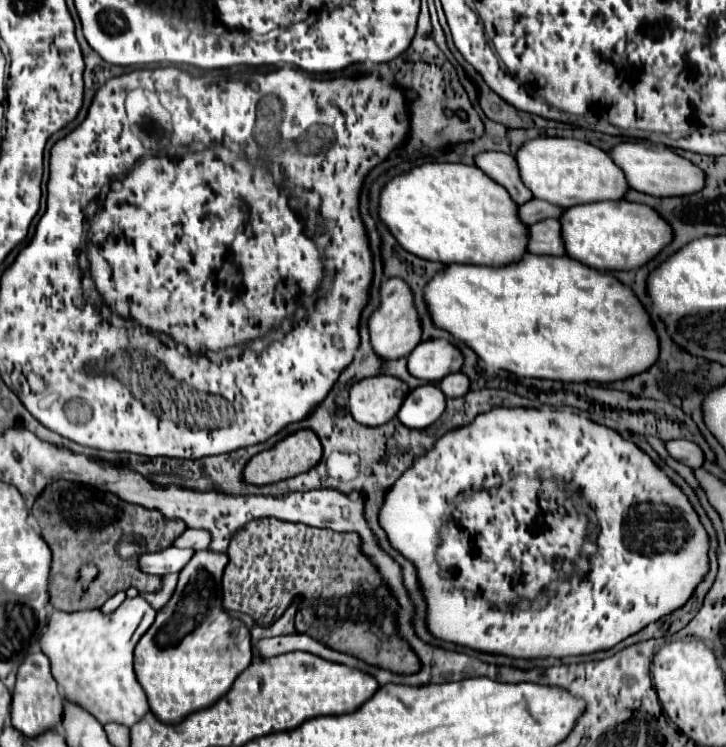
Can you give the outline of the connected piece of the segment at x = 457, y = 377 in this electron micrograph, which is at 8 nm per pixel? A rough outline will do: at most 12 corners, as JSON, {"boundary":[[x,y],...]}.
{"boundary":[[460,371],[438,385],[446,397],[470,391],[470,379]]}

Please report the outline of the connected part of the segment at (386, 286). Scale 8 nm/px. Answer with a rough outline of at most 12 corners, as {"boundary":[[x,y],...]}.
{"boundary":[[386,279],[370,317],[374,351],[400,359],[422,341],[414,295]]}

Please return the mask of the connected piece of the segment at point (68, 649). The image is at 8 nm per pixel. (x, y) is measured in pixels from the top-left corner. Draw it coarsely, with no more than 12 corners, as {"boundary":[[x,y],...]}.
{"boundary":[[54,611],[40,649],[102,725],[150,711],[132,651],[156,611]]}

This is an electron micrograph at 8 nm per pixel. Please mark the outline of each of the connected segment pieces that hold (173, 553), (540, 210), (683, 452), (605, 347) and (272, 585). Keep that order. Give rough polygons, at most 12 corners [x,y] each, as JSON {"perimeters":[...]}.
{"perimeters":[[[168,547],[140,555],[140,571],[164,577],[180,573],[192,549]],[[542,199],[518,207],[526,225],[548,217],[560,219],[564,207]],[[686,439],[668,441],[674,459],[692,469],[704,463],[702,449]],[[570,257],[450,265],[436,327],[522,377],[614,383],[658,333]],[[280,519],[230,539],[224,607],[400,675],[398,603],[358,545]]]}

